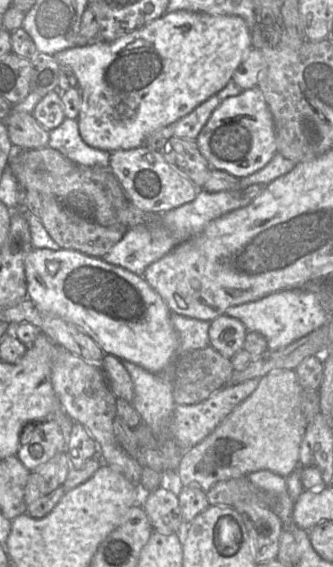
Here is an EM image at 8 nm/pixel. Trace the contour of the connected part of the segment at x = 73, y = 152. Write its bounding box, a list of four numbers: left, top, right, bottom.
[48,119,111,168]

